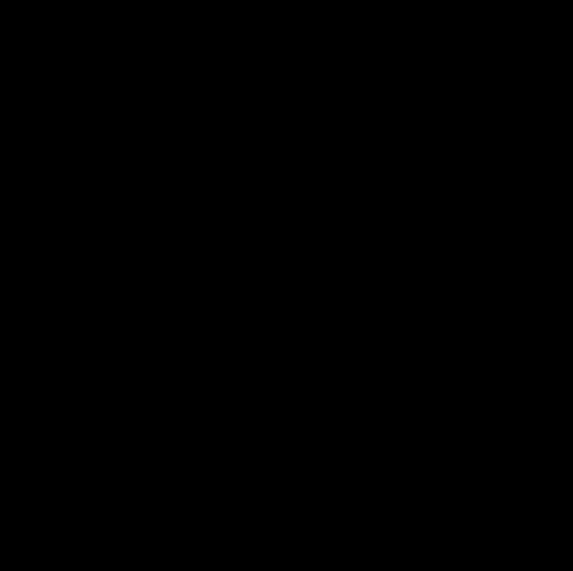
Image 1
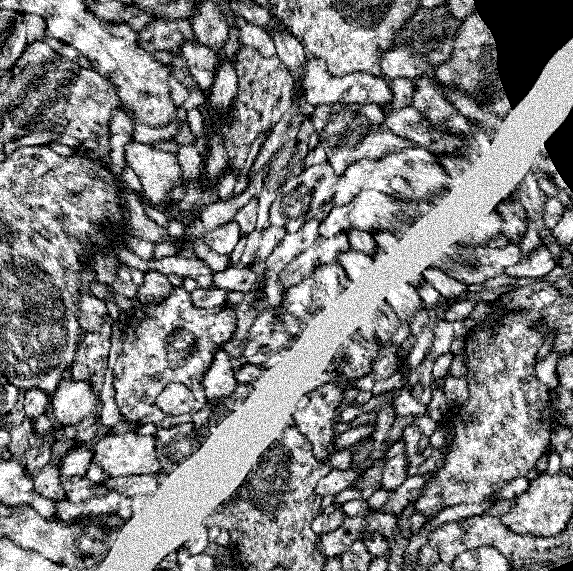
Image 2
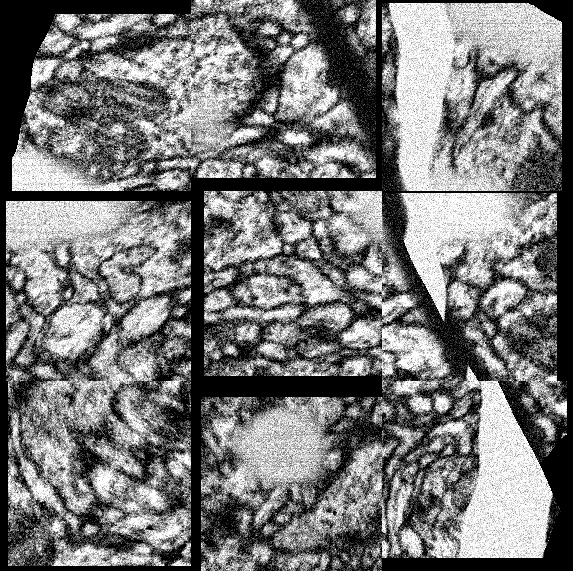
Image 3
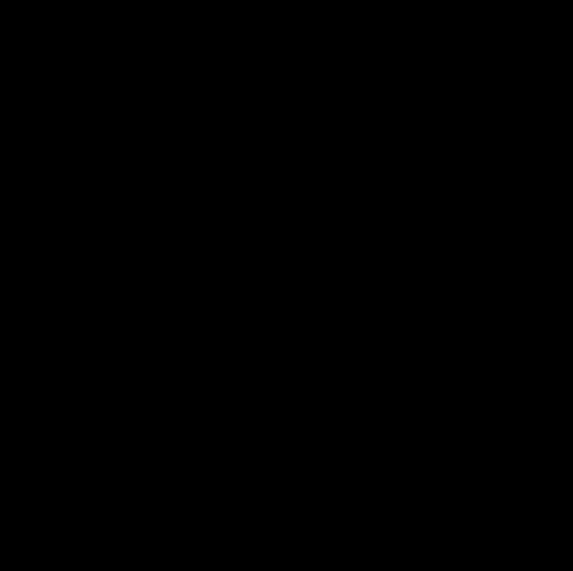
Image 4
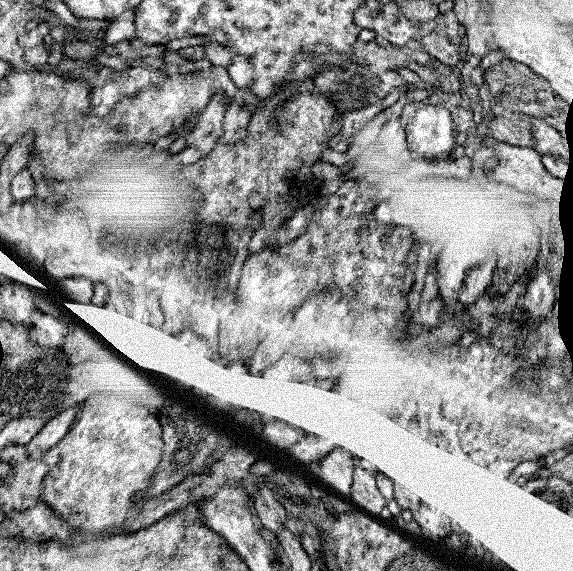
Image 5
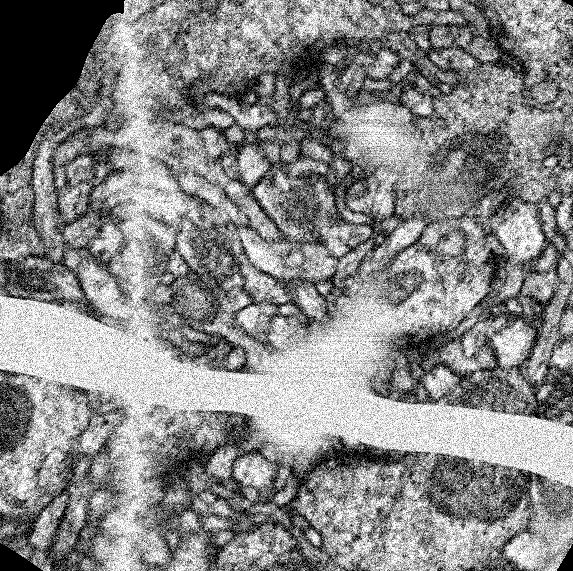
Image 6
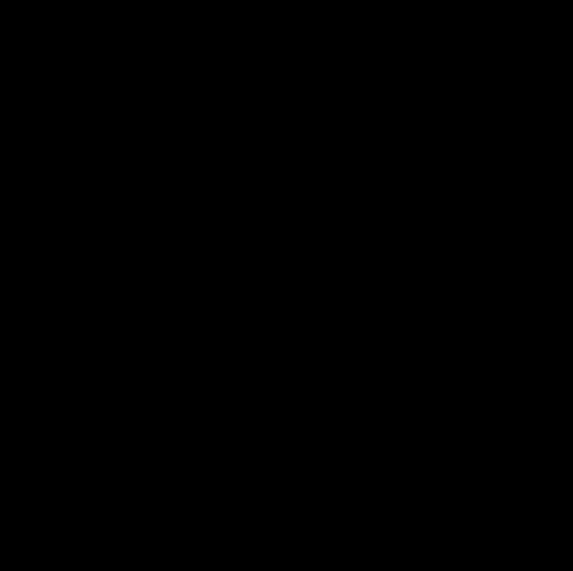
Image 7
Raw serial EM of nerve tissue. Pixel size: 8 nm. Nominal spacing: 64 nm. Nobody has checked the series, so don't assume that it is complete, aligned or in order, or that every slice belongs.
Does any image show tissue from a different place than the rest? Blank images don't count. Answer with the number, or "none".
none

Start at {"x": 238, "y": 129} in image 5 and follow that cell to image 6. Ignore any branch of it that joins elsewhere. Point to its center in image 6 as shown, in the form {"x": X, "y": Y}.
{"x": 388, "y": 60}

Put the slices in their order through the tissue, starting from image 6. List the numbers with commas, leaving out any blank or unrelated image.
6, 2, 3, 5

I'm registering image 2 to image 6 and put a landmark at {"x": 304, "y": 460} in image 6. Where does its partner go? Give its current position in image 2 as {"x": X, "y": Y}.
{"x": 135, "y": 207}

